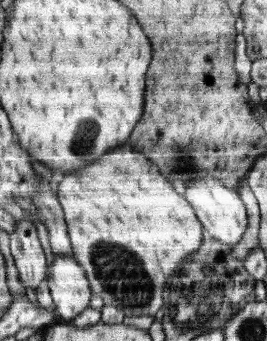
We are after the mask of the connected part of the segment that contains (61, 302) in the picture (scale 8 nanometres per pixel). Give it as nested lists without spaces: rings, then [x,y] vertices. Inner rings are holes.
[[[54,254],[51,266],[46,264],[48,287],[61,321],[72,323],[90,307],[93,296],[84,269],[76,259],[64,254]]]

